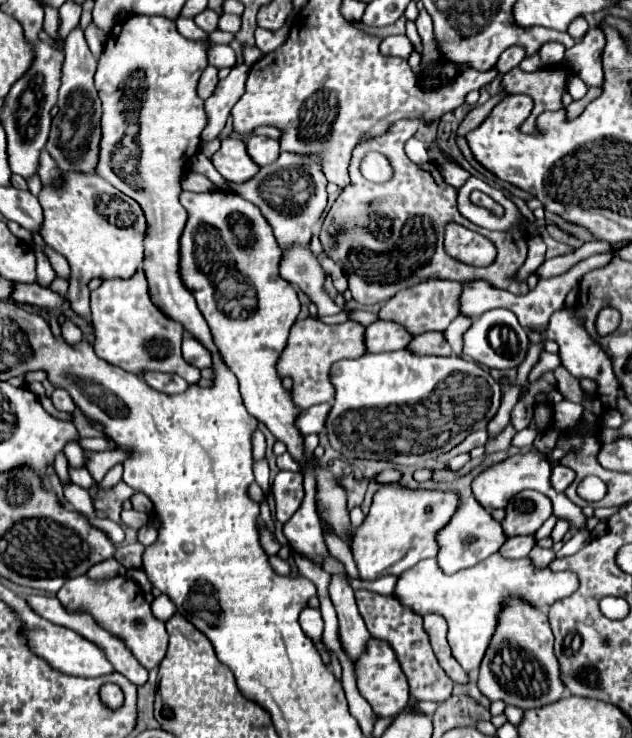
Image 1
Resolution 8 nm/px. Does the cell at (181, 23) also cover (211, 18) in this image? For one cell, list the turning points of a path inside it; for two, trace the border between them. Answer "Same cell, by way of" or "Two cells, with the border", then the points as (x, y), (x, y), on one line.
Two cells, with the border (193, 19), (195, 21), (195, 24), (197, 24), (199, 28), (202, 28), (206, 33), (209, 34)

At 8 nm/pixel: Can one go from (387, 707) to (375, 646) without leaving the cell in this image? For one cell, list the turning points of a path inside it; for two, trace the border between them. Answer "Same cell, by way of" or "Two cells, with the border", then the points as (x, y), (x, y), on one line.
Same cell, by way of (368, 690)

